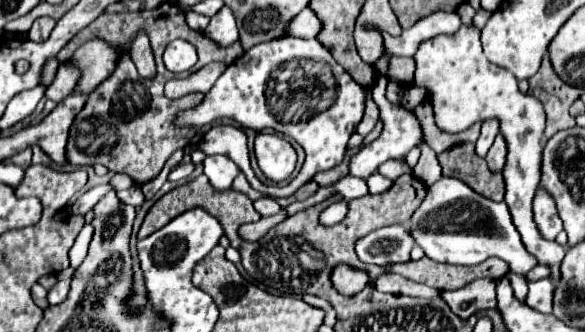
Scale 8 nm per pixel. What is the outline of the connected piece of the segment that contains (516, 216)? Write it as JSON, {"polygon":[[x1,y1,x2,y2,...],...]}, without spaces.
{"polygon":[[461,25,461,29,453,35,437,35,429,41,423,41,413,55,415,59,415,75,409,85,425,87,431,93,431,105,435,113,435,125,445,133,459,133,469,129,473,123,483,123,489,119,497,119,501,123,501,135,507,143,507,163,503,169,507,193,505,203,513,215,513,223,521,235,525,249,537,257,539,265,547,265,551,269,551,279,555,285,561,281,561,259,565,255,565,247,555,241,541,239,537,225,533,223,531,201,539,187,541,177,541,151,543,151,543,131,545,131,545,111,543,103,523,93,517,87,517,79,507,69,493,65,481,49,481,31,473,25]]}

